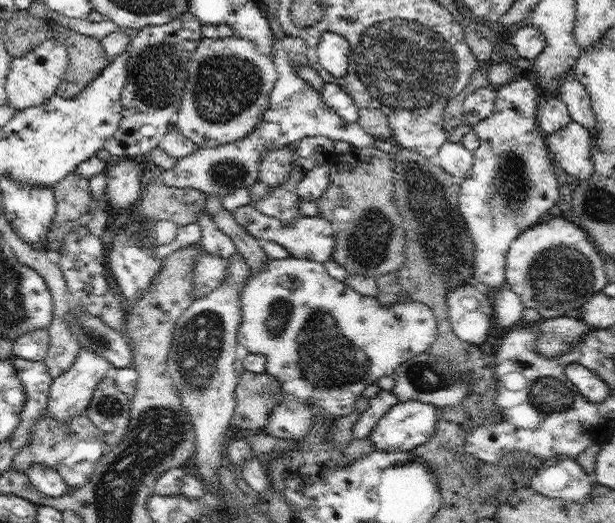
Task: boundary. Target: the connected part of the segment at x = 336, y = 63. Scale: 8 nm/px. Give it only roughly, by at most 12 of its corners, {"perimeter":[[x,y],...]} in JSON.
{"perimeter":[[321,33],[316,47],[319,64],[333,77],[349,69],[347,38]]}

